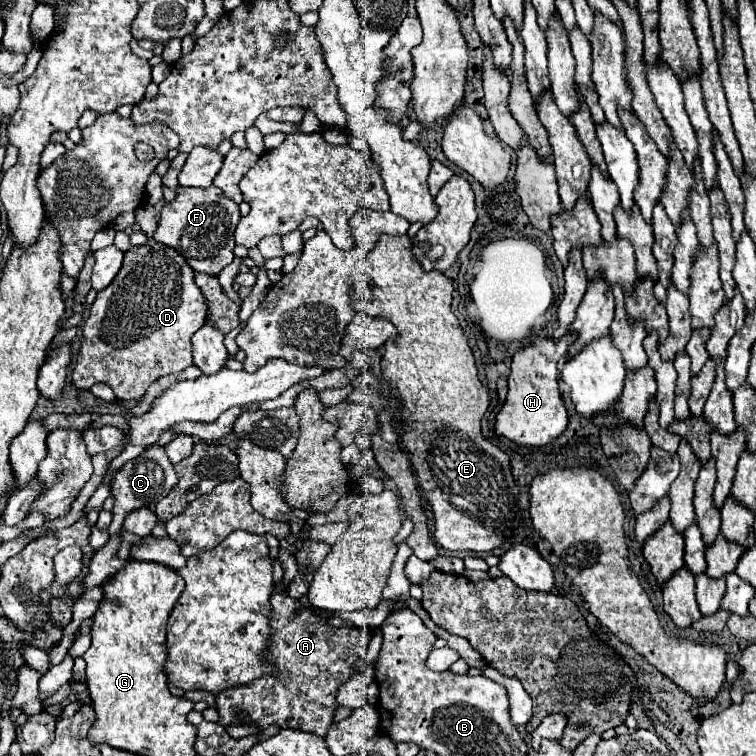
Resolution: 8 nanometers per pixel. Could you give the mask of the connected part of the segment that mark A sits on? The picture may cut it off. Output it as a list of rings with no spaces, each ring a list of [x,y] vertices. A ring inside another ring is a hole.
[[[283,546],[277,560],[285,570],[285,586],[275,588],[271,596],[271,644],[267,658],[279,668],[279,676],[265,676],[249,686],[229,688],[217,694],[215,704],[219,712],[219,724],[231,726],[239,722],[239,714],[245,714],[247,724],[255,724],[259,730],[275,724],[279,728],[307,730],[317,736],[325,736],[333,724],[333,716],[339,708],[337,688],[353,676],[353,668],[369,646],[369,632],[363,628],[333,628],[327,618],[313,614],[307,606],[285,596],[289,580],[299,572],[297,560]]]

